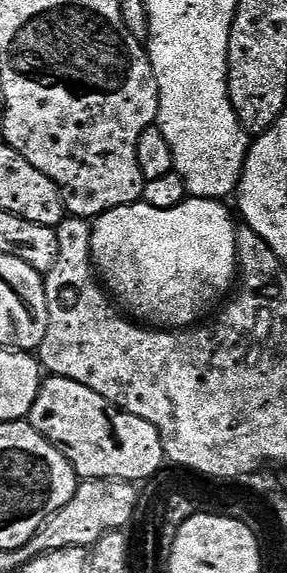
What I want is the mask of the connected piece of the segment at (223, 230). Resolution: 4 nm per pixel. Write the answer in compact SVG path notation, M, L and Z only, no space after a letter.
M187 198L179 206L171 206L171 210L159 210L138 202L107 210L96 217L91 224L91 255L104 291L142 326L154 330L184 330L200 325L234 291L239 275L238 225L233 224L233 216L225 206L220 200Z

